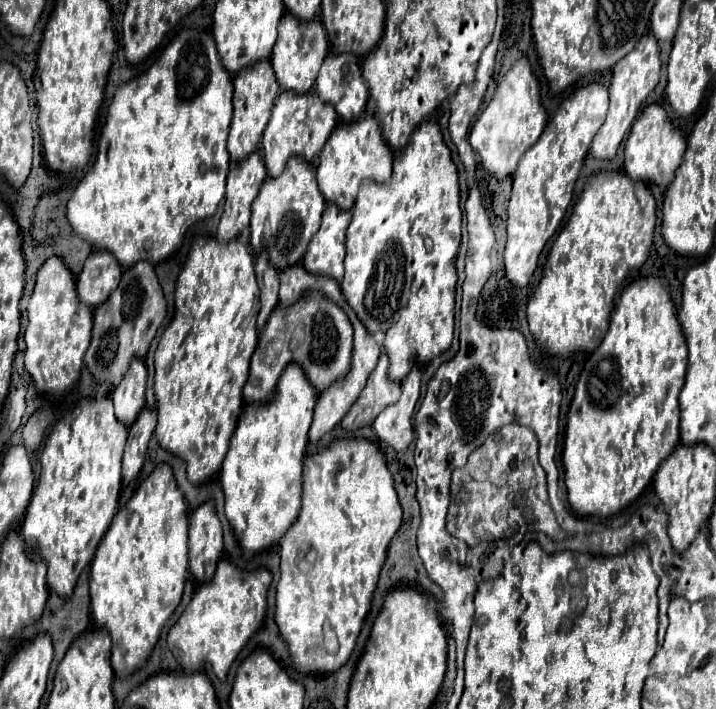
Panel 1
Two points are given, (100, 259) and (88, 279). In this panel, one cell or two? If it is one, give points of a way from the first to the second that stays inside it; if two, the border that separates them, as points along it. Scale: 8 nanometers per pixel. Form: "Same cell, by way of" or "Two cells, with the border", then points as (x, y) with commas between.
Same cell, by way of (90, 268)

